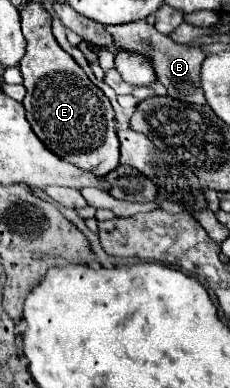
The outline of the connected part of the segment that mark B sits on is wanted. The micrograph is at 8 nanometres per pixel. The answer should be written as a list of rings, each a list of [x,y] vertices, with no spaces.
[[[146,20],[108,26],[108,32],[112,34],[112,40],[114,40],[114,44],[112,44],[114,52],[126,50],[126,52],[134,52],[134,54],[140,54],[146,60],[150,60],[158,80],[166,86],[168,96],[174,96],[174,98],[190,102],[190,104],[206,104],[204,94],[202,94],[202,86],[200,86],[200,66],[202,66],[202,62],[206,58],[202,48],[174,42],[170,36],[160,34]]]

